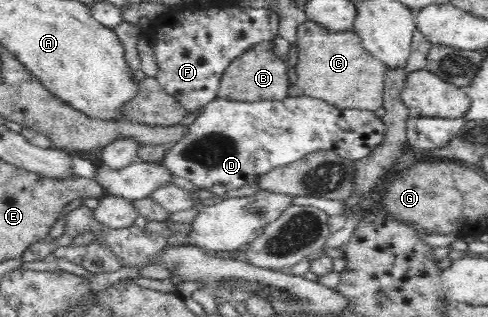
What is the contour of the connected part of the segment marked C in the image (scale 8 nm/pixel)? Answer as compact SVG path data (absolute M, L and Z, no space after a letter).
M309 19L299 24L297 32L298 62L295 69L297 87L306 96L323 99L339 108L359 108L360 110L375 111L384 104L386 65L375 59L361 43L361 38L355 30L331 31Z

